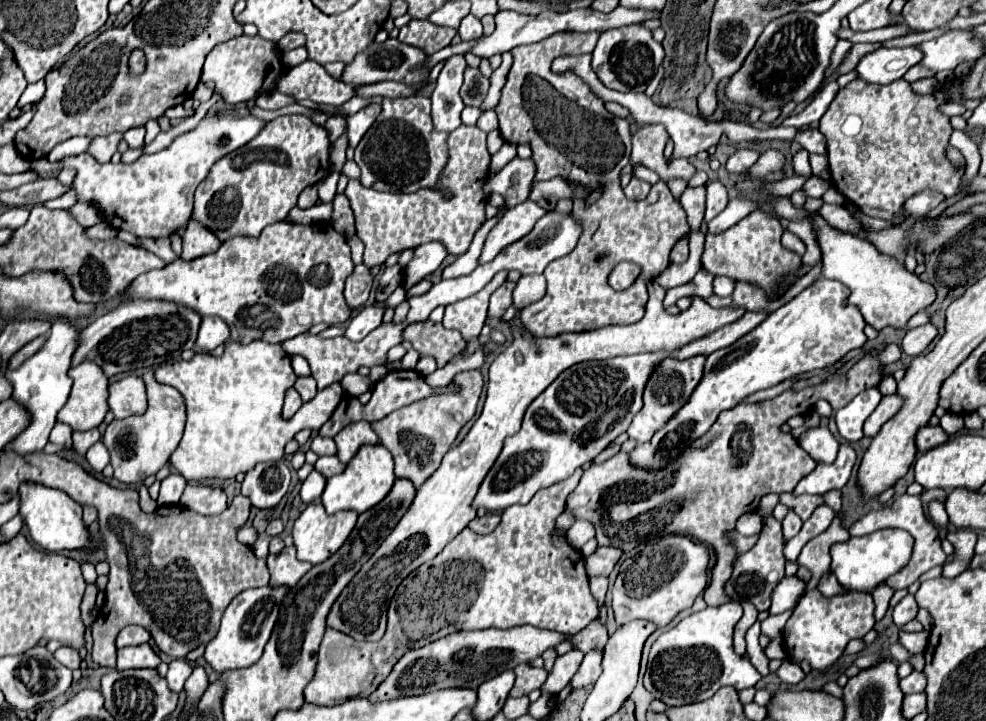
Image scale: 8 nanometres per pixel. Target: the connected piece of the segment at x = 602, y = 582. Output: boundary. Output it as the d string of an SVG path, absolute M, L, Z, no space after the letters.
M599 576L599 578L591 578L589 580L591 584L591 594L595 596L597 604L601 606L605 602L605 592L607 592L607 578L605 576Z

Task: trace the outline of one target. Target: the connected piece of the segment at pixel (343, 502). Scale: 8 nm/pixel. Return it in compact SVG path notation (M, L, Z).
M363 444L361 450L345 466L345 470L327 480L321 500L327 514L335 514L339 510L355 510L361 514L385 498L385 494L393 486L393 480L393 456L389 454L389 450L383 444Z

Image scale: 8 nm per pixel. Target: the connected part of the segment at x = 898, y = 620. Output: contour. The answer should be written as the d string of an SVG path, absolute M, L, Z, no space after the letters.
M907 594L903 600L899 600L899 604L893 608L893 622L901 628L903 624L907 624L909 620L915 618L919 606L915 602L915 598L911 594Z

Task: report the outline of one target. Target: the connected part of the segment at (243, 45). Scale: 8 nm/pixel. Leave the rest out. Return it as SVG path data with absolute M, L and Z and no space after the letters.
M237 36L229 42L217 44L203 66L201 80L203 82L215 82L215 92L221 94L221 100L227 104L241 104L241 102L253 102L263 92L277 90L279 80L283 76L283 64L281 64L281 50L277 48L277 42L265 40L261 36Z

